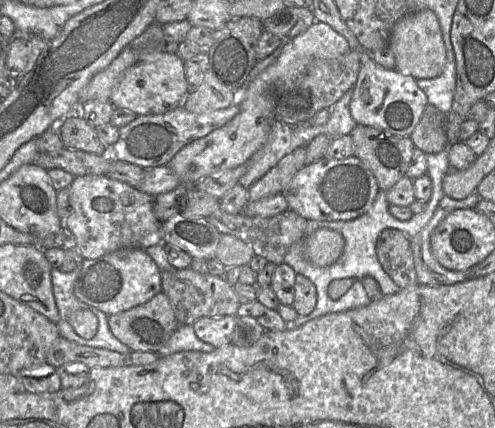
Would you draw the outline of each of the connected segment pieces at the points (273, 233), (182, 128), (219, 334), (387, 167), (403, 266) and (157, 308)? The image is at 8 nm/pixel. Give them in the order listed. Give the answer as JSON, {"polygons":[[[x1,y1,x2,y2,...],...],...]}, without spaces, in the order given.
{"polygons":[[[220,207,216,208,207,220,219,231,219,233,235,236,250,244,255,255,262,256,269,263,280,265,284,263,284,257,290,246,302,237,306,237,308,220,294,211,288,209,285,212,272,217,249,217,243,213,232,215,224,212]],[[236,103,208,113,192,113,181,105,164,114,137,116,132,122,119,128,119,138,112,146,107,146,108,153,113,160,135,164,143,169,165,166,182,148,224,126,238,111]],[[237,315,202,317,196,320,192,326,200,340,217,348,229,344,229,338,235,328,236,320]],[[356,125,351,136,353,155,370,168,381,191,388,191,406,176,415,150,409,136,387,135,364,125]],[[383,230,376,242,376,254,385,273,400,289,418,284,410,238,403,232]],[[163,291,143,304,108,317,112,334,131,351,159,351,168,343,179,325,170,300]]]}

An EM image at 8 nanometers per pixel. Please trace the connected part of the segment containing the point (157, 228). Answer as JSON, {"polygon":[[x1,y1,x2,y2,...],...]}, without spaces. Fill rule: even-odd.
{"polygon":[[106,175,75,177,70,185,68,228,83,259,97,259,124,249,146,249,162,243,162,223,154,214,154,197]]}

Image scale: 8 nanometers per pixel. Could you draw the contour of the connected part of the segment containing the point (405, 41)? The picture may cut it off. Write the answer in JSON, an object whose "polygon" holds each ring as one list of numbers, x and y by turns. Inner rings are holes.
{"polygon":[[428,7,408,13,393,26,389,47,396,59,396,69,415,79,432,79,439,76,446,64,446,47,436,14]]}

